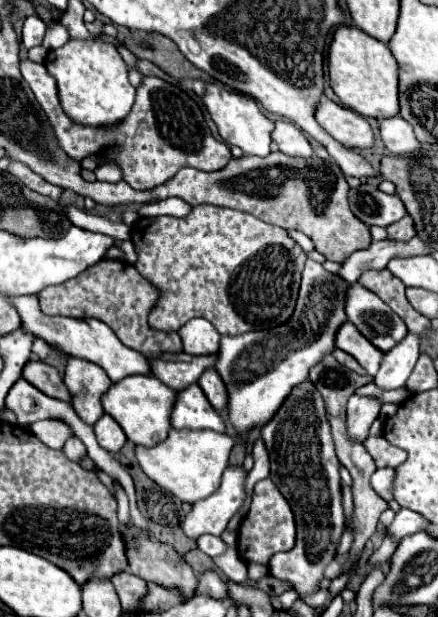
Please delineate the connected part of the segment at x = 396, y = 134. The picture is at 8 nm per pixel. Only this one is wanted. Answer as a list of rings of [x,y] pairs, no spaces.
[[[400,115],[380,121],[380,137],[392,155],[412,155],[420,151],[412,125],[408,125],[408,121],[404,121]]]

